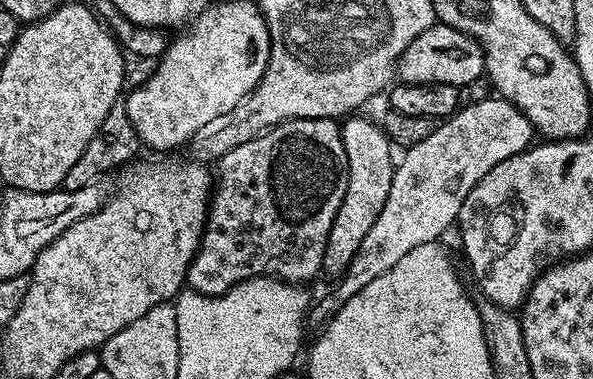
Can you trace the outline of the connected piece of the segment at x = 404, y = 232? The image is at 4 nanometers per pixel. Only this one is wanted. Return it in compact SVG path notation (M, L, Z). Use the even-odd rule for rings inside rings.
M491 97L491 99L483 99L467 105L462 106L452 117L440 122L437 129L422 142L413 144L402 152L394 168L387 202L384 203L374 226L367 231L367 236L363 239L362 246L359 247L354 258L351 259L347 271L332 286L334 288L329 293L318 300L316 298L306 310L303 323L306 330L311 331L310 334L315 335L321 332L343 306L349 305L350 300L357 297L359 291L365 290L372 280L389 273L391 267L397 265L398 261L407 255L407 252L413 251L415 247L423 243L440 240L440 236L449 227L451 229L456 222L463 200L470 194L471 188L475 187L475 183L491 167L495 167L496 163L501 163L503 159L519 154L530 146L531 137L535 135L533 125L510 101L505 98Z

